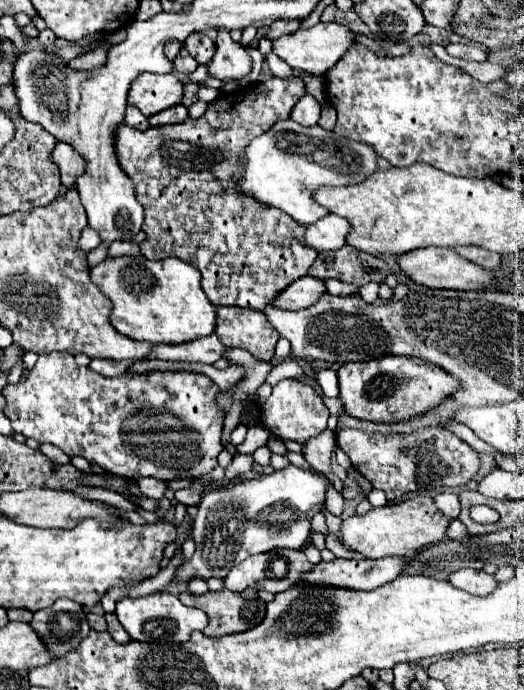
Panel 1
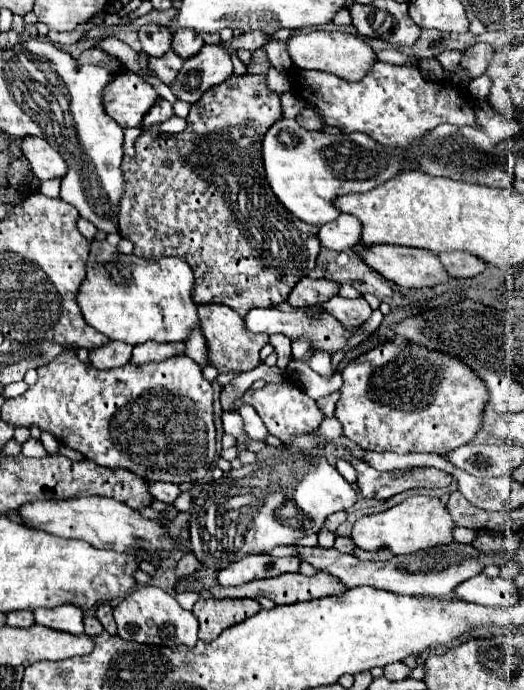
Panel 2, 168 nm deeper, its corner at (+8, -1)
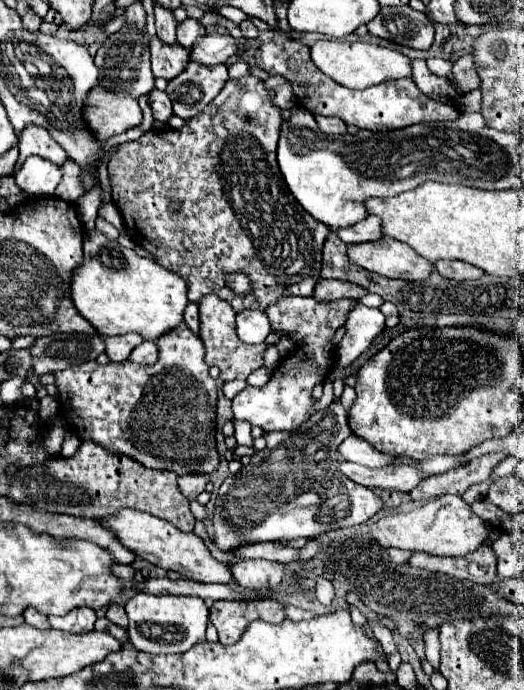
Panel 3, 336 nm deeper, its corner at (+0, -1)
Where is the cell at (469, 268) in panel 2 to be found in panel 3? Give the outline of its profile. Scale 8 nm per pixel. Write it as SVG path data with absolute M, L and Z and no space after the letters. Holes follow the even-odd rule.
M438 260L434 266L444 278L452 280L478 280L484 274L484 270L462 260Z

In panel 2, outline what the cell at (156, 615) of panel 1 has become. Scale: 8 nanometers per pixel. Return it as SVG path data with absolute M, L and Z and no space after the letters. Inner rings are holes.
M142 586L130 592L116 608L114 618L118 624L118 636L124 640L134 640L140 644L154 644L154 646L178 646L184 644L194 648L198 642L198 620L192 612L184 610L178 600L164 592L162 588Z

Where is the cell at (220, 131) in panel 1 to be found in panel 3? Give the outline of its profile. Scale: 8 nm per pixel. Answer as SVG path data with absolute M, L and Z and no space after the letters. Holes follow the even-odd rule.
M244 76L238 80L228 80L226 86L220 90L218 98L214 98L214 102L210 102L210 106L206 106L206 110L202 110L202 114L190 118L184 128L180 128L180 130L166 128L164 132L148 130L138 140L120 144L118 152L110 158L108 174L110 174L110 182L112 182L112 202L120 210L128 236L134 240L134 244L148 250L160 266L170 268L170 270L178 272L180 276L184 276L184 280L188 282L188 300L190 302L200 302L206 294L216 294L222 300L226 300L236 312L242 312L246 308L266 310L266 306L274 304L276 300L280 300L284 296L312 296L314 286L320 280L322 246L326 242L324 238L330 234L330 228L326 224L314 220L288 192L288 186L286 186L286 182L280 174L278 162L276 162L276 144L278 144L280 124L282 124L282 116L280 116L280 108L274 104L272 92L256 76ZM170 204L178 204L180 210L170 210ZM234 272L242 272L248 276L248 280L252 284L248 294L234 294L234 290L228 286L226 276L234 274Z

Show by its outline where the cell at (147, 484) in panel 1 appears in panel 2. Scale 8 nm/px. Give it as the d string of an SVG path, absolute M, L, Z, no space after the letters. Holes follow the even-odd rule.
M152 482L152 484L150 484L150 492L152 492L152 496L154 496L156 500L172 504L172 502L178 498L180 488L178 488L178 484L168 484L168 482Z

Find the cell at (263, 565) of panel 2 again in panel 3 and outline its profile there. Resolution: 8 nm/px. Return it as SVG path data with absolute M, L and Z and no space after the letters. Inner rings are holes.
M244 560L232 568L234 580L242 588L268 588L278 586L286 576L286 564L270 560Z

